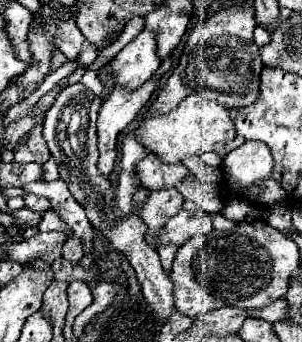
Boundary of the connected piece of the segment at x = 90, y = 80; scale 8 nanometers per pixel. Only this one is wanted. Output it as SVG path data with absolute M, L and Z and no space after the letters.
M89 70L83 78L81 78L81 82L85 84L85 86L89 86L97 96L103 96L101 92L103 92L103 86L101 86L101 82L97 80L97 72L95 70Z

